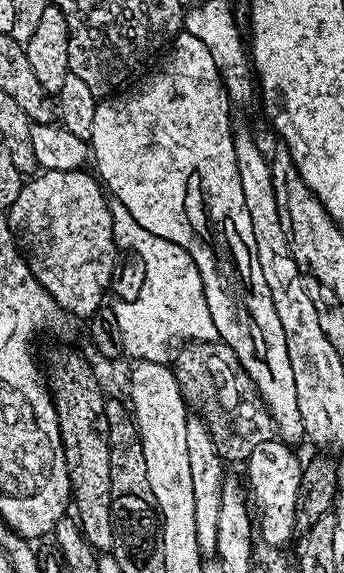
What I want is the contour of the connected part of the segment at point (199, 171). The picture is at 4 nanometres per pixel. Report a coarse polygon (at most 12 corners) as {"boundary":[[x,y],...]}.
{"boundary":[[195,35],[97,100],[105,190],[201,273],[279,440],[305,440],[234,109]]}

